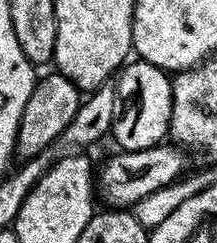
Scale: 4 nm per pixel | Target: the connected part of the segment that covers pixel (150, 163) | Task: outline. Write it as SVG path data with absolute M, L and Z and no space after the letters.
M171 142L156 144L153 148L136 152L120 151L103 169L97 172L97 196L104 205L115 210L127 210L141 203L146 196L170 189L188 171L188 153Z

